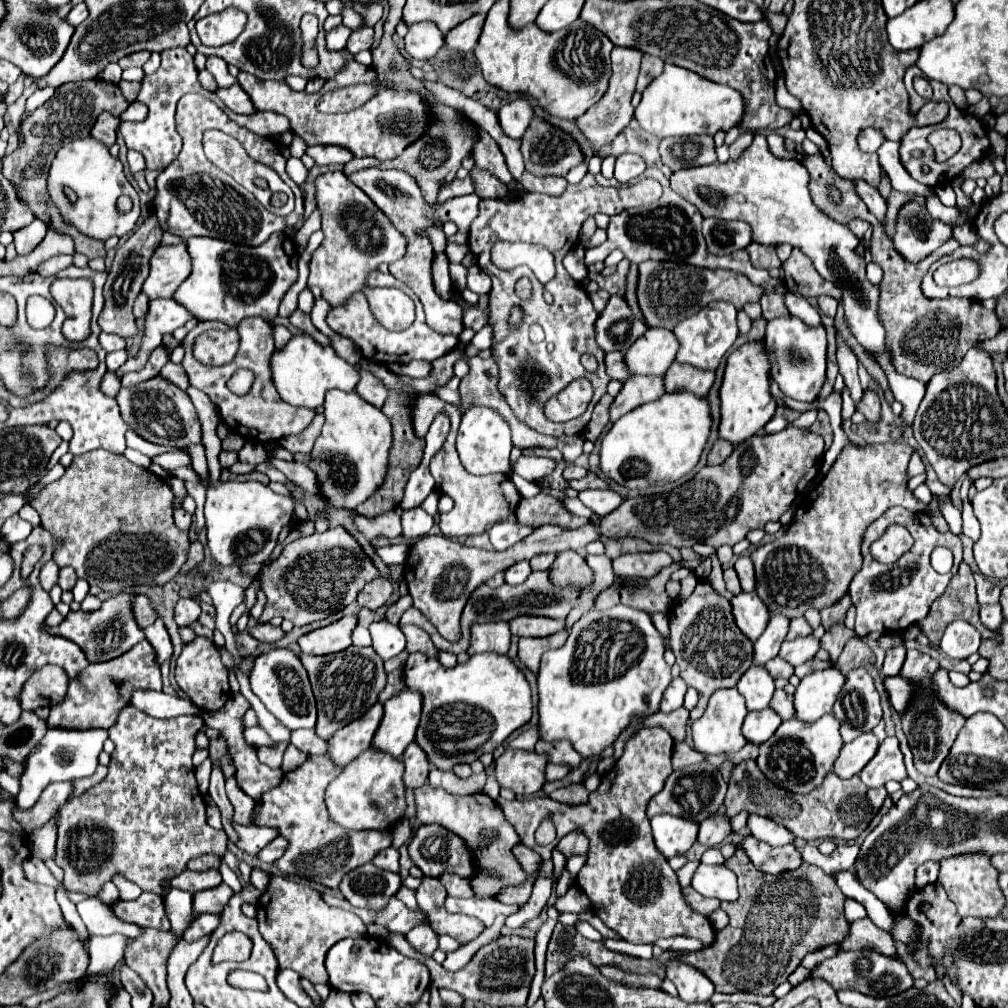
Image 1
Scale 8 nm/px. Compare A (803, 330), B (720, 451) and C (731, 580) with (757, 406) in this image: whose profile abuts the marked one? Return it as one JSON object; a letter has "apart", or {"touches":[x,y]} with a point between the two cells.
{"A":{"touches":[768,356]},"B":{"touches":[727,440]},"C":"apart"}

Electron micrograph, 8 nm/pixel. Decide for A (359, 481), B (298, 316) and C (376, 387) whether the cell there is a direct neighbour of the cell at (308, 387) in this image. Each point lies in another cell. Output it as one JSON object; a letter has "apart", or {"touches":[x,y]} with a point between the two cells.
{"A":{"touches":[336,389]},"B":{"touches":[314,339]},"C":{"touches":[359,379]}}

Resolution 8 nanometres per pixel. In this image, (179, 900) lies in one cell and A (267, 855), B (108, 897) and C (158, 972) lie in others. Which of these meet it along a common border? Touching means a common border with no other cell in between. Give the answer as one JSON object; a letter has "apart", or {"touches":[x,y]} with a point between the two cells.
{"A":"apart","B":"apart","C":{"touches":[174,934]}}

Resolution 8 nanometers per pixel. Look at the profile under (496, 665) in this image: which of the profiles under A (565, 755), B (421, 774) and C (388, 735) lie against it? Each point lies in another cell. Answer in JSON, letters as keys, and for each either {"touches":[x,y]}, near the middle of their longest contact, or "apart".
{"A":"apart","B":{"touches":[423,751]},"C":{"touches":[421,708]}}

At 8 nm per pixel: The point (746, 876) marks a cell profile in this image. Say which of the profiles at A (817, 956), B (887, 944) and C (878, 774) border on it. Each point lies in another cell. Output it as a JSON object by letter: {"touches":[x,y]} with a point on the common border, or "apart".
{"A":{"touches":[818,948]},"B":{"touches":[849,933]},"C":"apart"}

